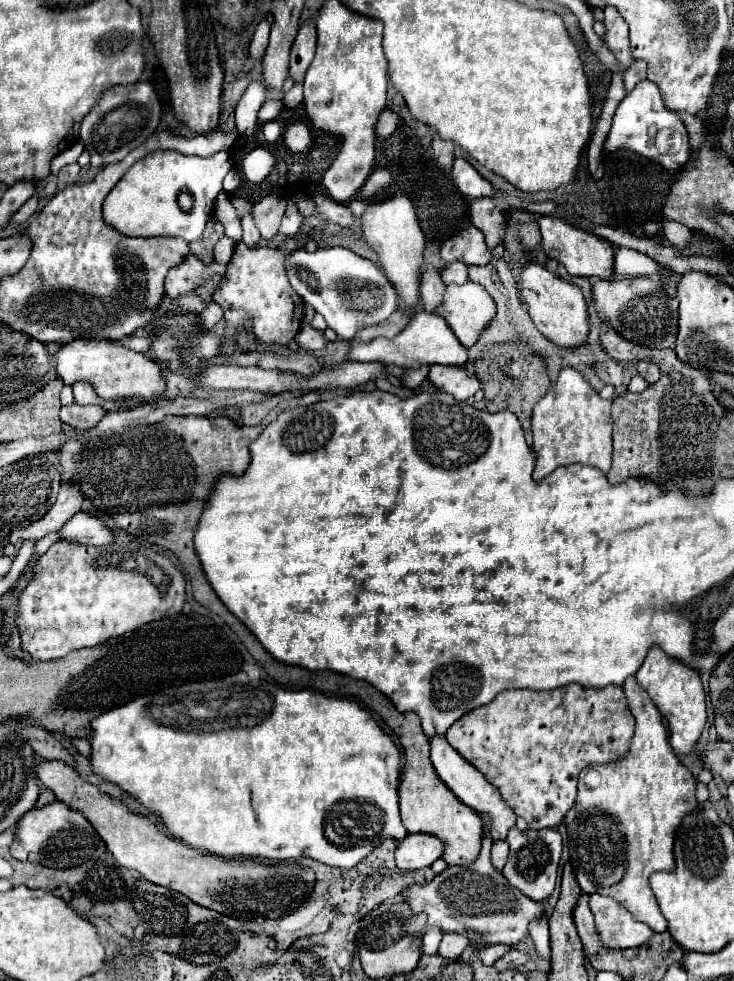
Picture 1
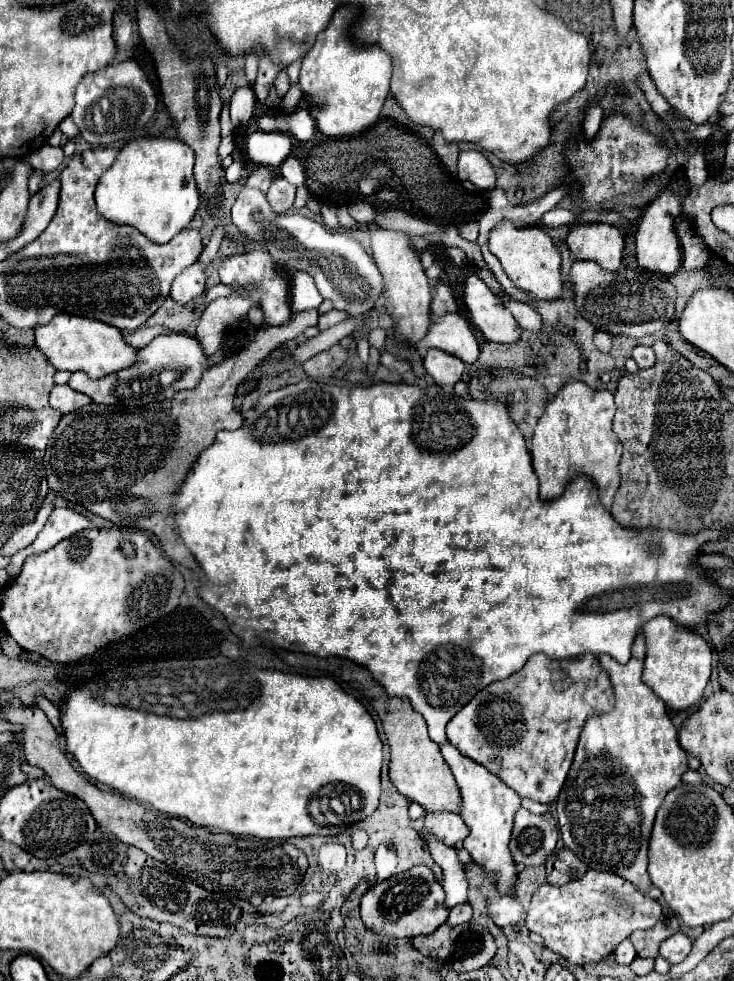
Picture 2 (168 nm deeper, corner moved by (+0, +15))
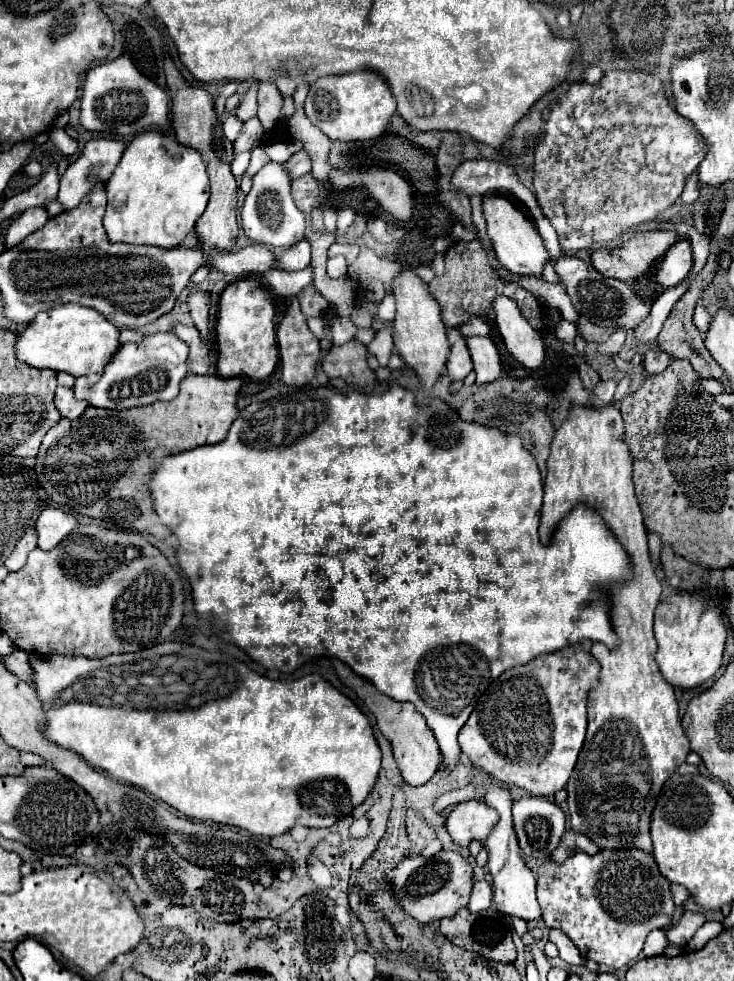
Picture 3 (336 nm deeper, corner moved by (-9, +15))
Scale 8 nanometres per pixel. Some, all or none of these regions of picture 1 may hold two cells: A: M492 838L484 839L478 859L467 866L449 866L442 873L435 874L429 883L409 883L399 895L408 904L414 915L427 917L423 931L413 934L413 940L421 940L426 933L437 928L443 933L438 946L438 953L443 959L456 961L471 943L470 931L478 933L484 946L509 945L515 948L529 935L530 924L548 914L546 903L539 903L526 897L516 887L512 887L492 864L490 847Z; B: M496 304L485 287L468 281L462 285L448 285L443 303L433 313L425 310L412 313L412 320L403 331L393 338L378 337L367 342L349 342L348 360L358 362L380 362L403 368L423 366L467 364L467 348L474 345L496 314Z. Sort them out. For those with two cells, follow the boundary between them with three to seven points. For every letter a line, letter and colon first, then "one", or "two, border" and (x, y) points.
A: two, border (443, 934), (448, 931), (456, 931), (469, 938)
B: two, border (432, 313), (438, 314), (447, 323), (455, 338), (466, 348)

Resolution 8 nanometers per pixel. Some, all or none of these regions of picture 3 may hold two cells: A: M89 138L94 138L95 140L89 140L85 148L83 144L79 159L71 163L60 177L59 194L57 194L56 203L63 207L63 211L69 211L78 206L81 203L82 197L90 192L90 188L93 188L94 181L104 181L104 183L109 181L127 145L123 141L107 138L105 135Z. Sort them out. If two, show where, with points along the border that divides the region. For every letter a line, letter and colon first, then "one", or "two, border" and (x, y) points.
A: one

